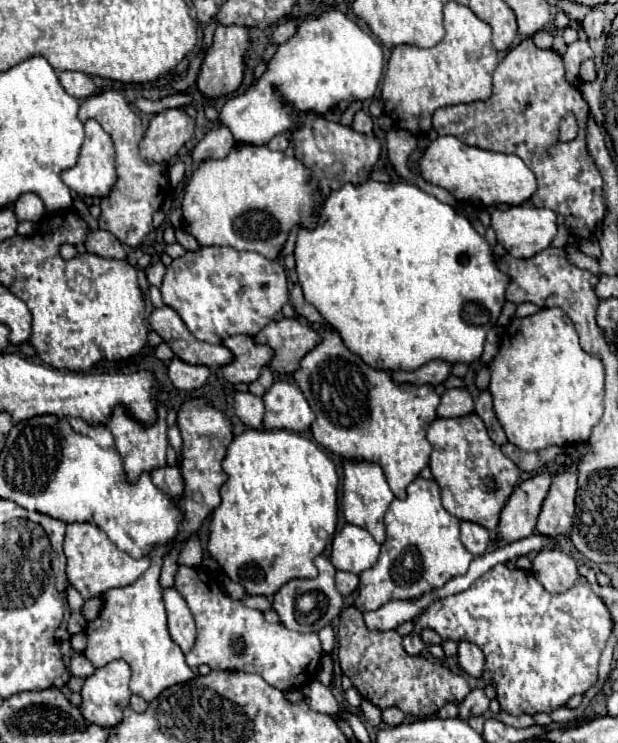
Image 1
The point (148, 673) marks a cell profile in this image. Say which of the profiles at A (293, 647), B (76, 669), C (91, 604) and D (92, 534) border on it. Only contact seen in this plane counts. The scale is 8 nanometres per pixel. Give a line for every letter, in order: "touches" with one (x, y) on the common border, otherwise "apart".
A: touches (188, 664)
B: touches (88, 659)
C: touches (100, 610)
D: touches (132, 582)

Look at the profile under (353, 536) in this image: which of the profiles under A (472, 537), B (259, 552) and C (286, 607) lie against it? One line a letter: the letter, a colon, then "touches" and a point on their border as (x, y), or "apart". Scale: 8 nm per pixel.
A: apart
B: touches (332, 540)
C: touches (331, 562)

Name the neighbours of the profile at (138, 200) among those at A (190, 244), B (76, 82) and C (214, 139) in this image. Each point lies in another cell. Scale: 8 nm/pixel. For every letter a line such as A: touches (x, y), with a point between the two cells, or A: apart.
A: apart
B: touches (88, 96)
C: apart

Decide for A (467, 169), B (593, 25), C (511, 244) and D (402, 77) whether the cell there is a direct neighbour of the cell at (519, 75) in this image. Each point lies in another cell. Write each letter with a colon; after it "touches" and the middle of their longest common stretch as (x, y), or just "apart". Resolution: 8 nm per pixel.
A: touches (499, 152)
B: apart
C: touches (544, 207)
D: touches (473, 101)

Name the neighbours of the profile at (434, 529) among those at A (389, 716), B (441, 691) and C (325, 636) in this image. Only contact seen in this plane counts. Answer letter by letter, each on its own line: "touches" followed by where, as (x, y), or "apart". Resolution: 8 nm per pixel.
A: apart
B: touches (357, 608)
C: apart

